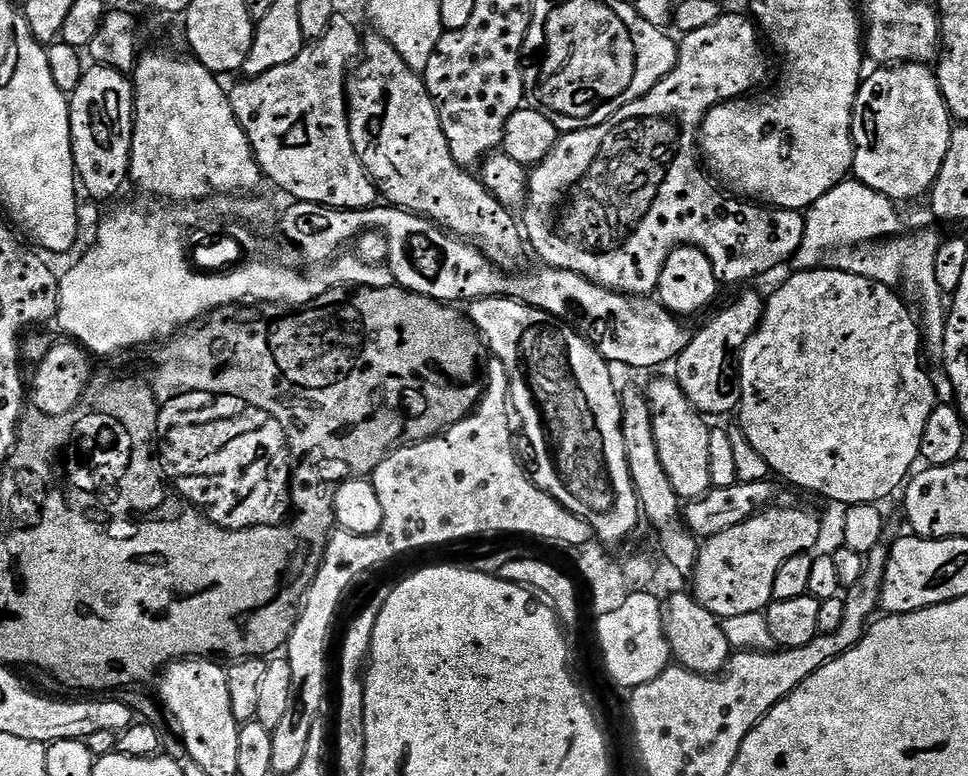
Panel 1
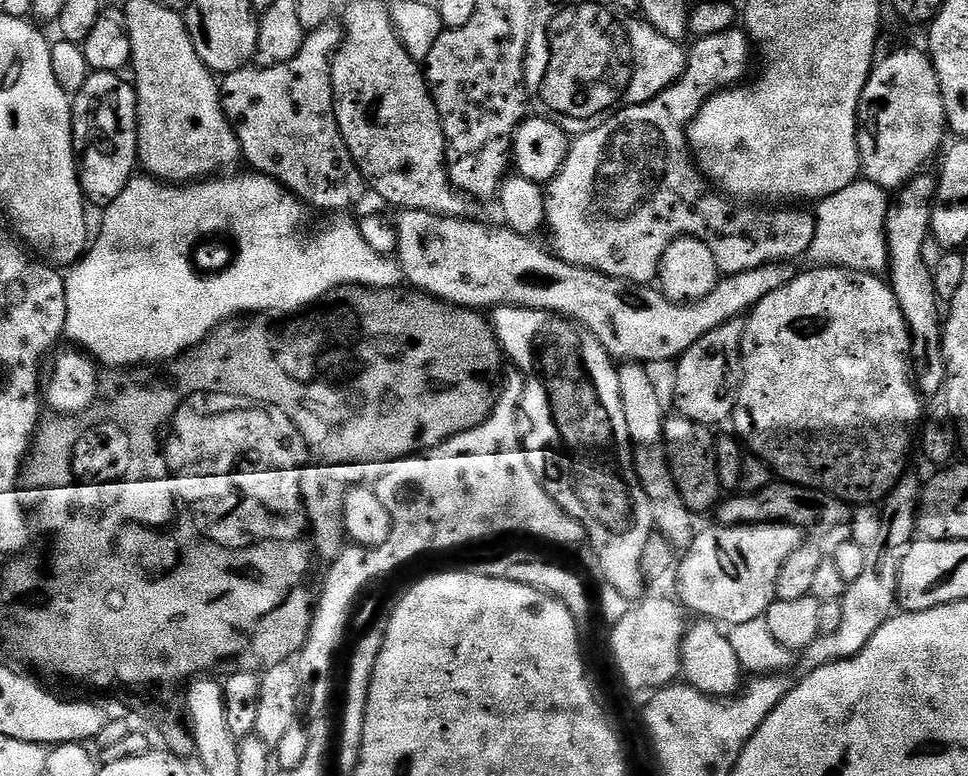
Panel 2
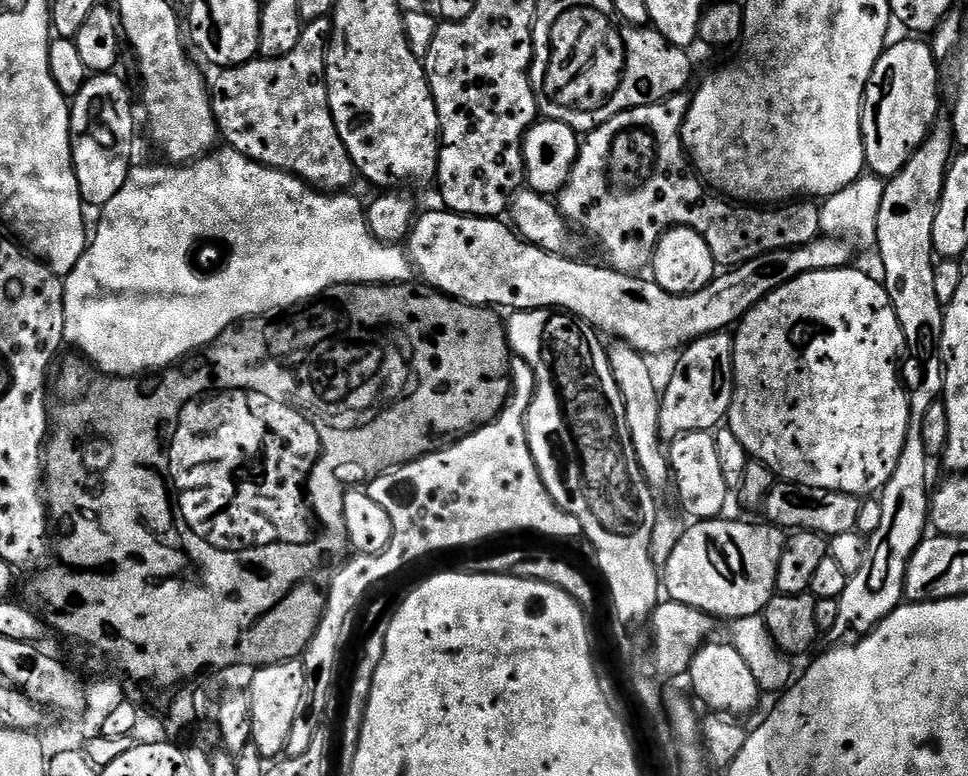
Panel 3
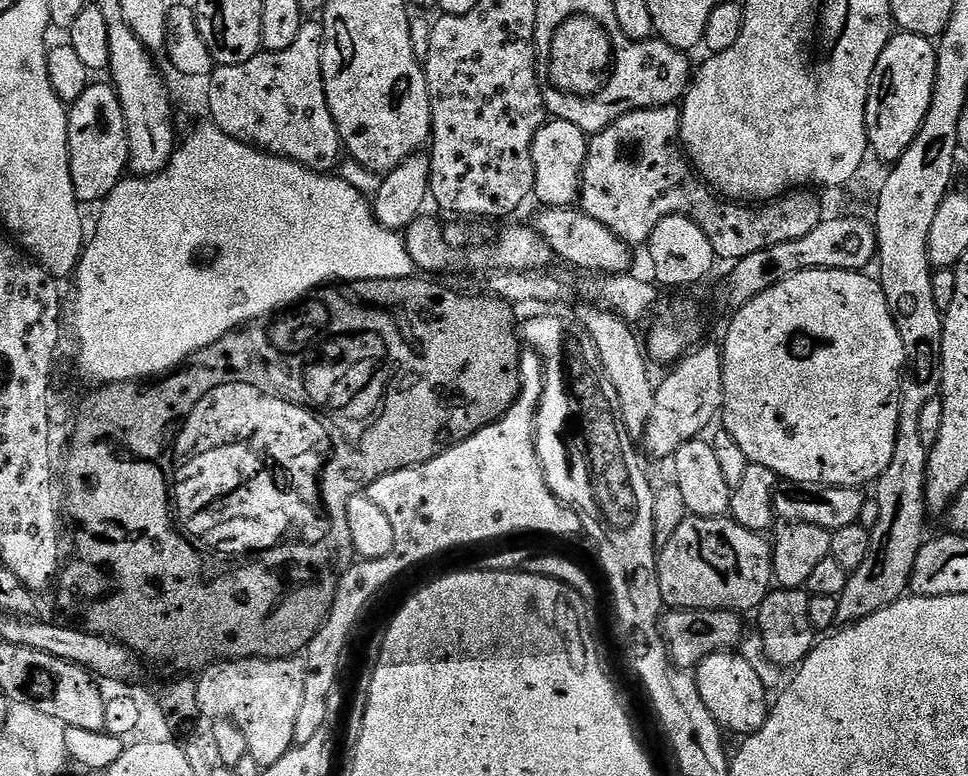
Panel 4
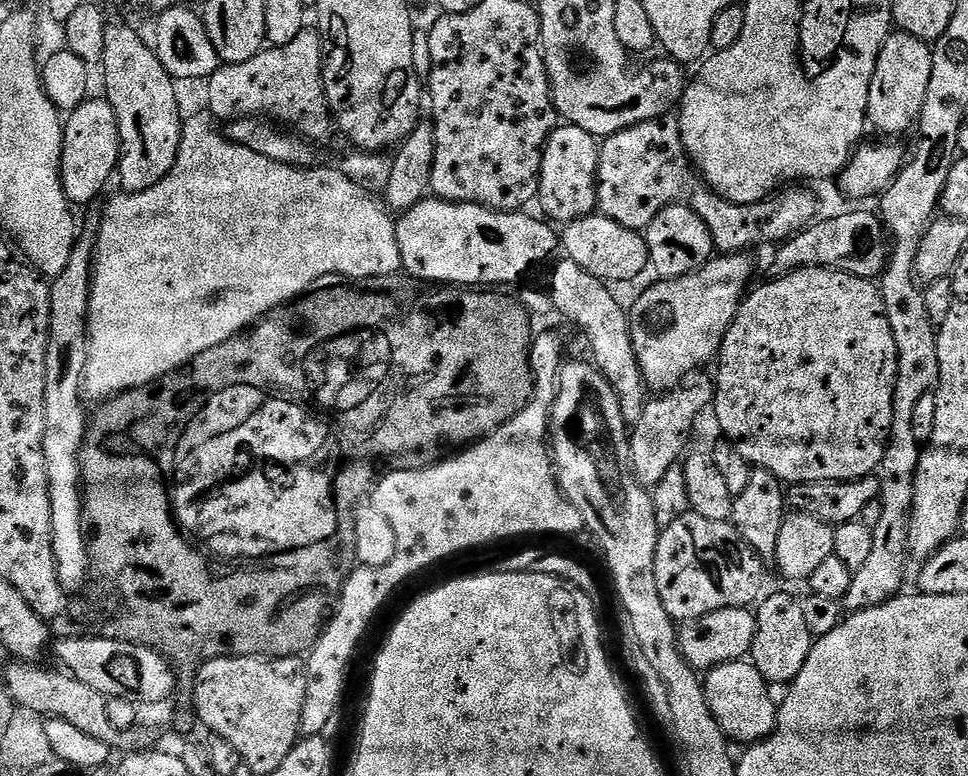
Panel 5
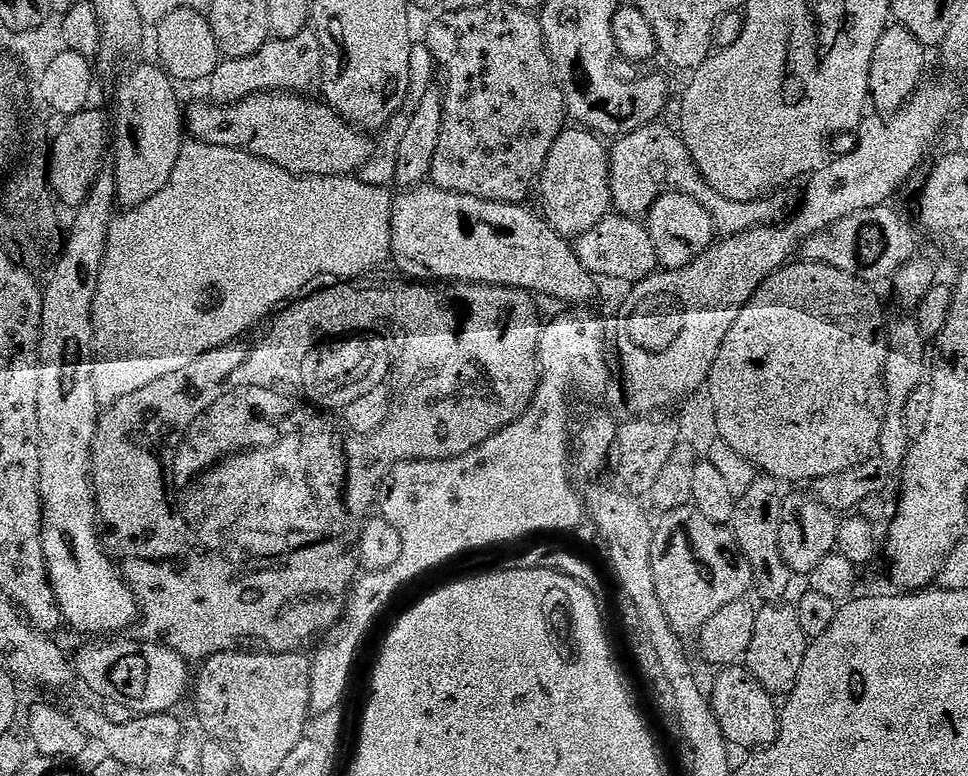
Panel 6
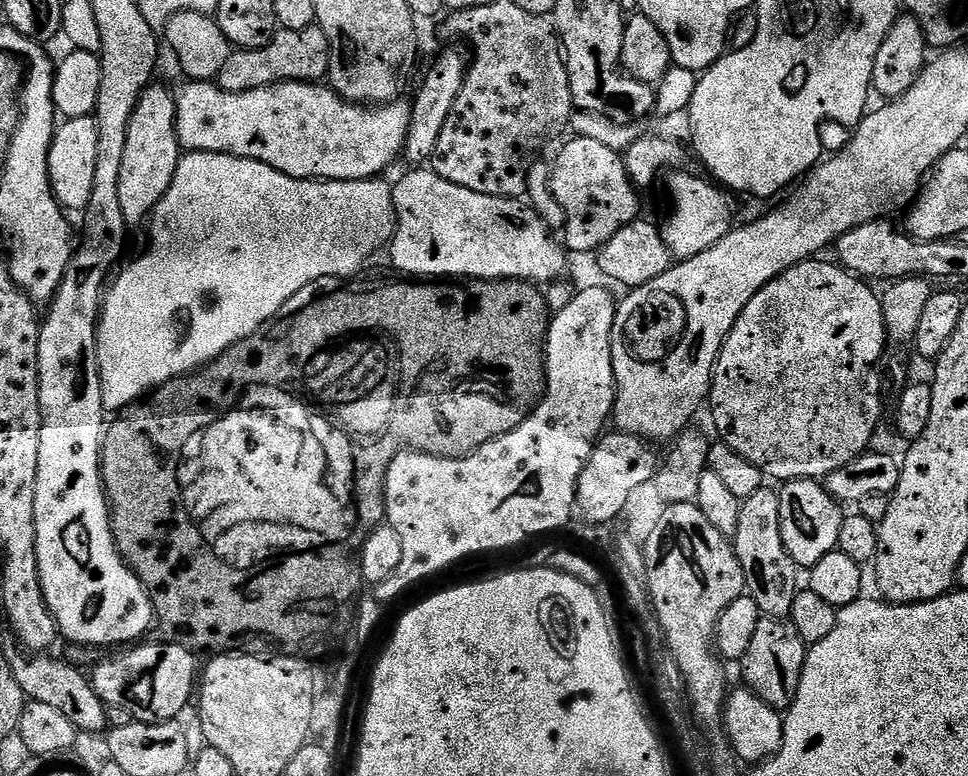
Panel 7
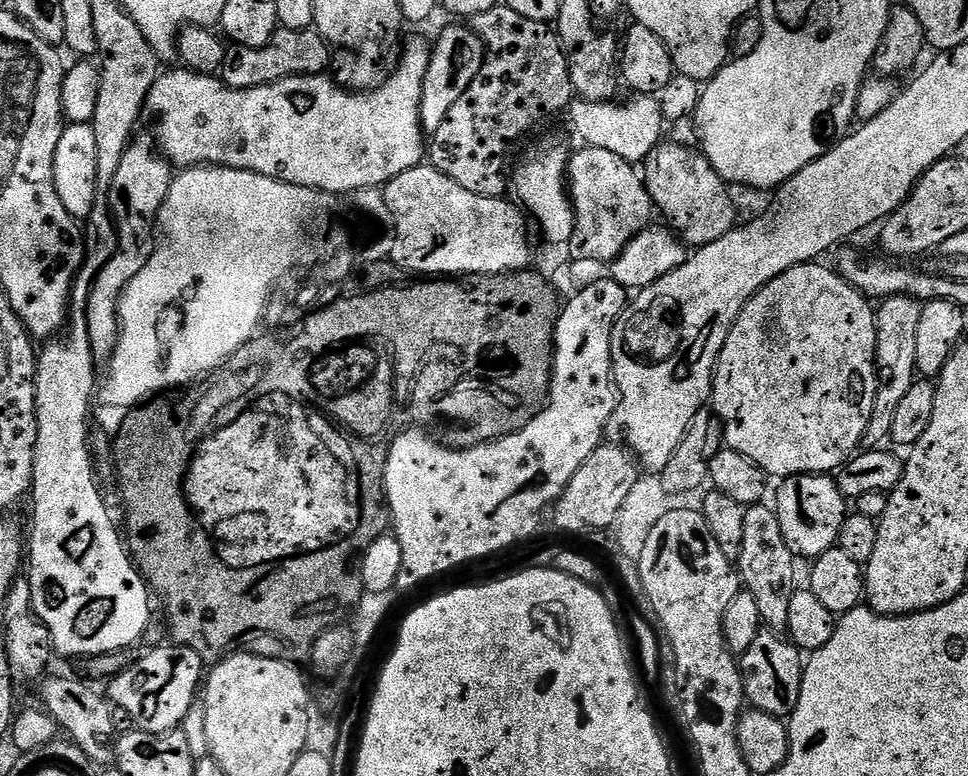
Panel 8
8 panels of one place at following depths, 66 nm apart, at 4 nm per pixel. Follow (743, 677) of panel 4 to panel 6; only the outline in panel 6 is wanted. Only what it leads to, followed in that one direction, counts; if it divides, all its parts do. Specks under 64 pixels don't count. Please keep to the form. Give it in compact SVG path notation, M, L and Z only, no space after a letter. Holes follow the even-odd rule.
M733 666L717 671L716 681L710 688L712 713L718 718L718 726L722 726L724 739L733 749L748 748L759 750L768 748L780 733L780 712L774 697L748 673L747 667Z

